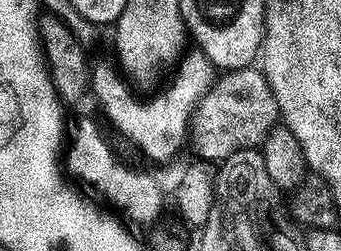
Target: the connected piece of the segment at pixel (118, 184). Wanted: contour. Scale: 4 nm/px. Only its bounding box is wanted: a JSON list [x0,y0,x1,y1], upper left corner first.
[65,119,162,223]

